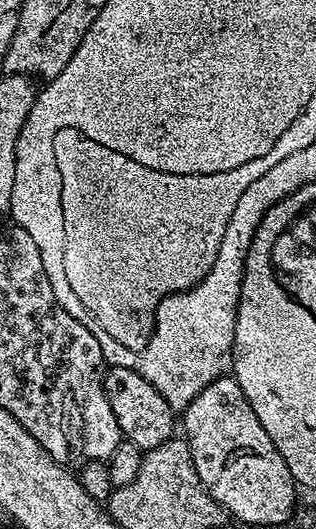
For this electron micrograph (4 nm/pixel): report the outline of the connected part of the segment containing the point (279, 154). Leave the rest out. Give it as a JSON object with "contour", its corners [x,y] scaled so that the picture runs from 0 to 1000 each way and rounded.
{"contour":[[[199,242],[184,246],[184,255],[171,261],[171,299],[184,306],[184,329],[190,331],[190,380],[196,382],[196,412],[209,420],[209,533],[234,556],[247,556],[247,571],[272,578],[272,586],[291,597],[301,618],[332,635],[345,635],[361,647],[386,647],[427,665],[446,665],[475,647],[481,622],[494,618],[494,580],[541,552],[585,552],[595,544],[611,544],[617,537],[639,533],[671,503],[677,491],[690,488],[690,465],[703,465],[703,450],[715,444],[715,427],[728,427],[728,412],[741,405],[741,395],[753,389],[753,380],[766,376],[766,367],[791,344],[807,344],[842,329],[842,321],[858,321],[892,299],[918,299],[924,291],[924,250],[892,253],[880,268],[867,268],[867,284],[829,299],[804,299],[804,306],[775,306],[766,314],[750,314],[741,321],[715,321],[690,329],[525,329],[513,321],[475,321],[475,314],[449,314],[449,306],[424,306],[424,299],[399,299],[399,291],[373,291],[373,284],[348,284],[310,268],[263,257],[241,242]]]}

